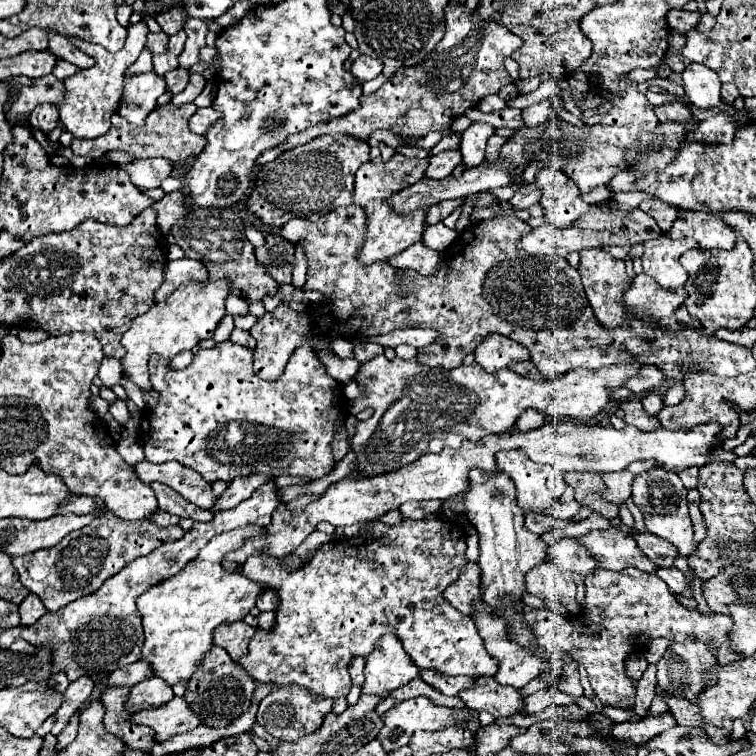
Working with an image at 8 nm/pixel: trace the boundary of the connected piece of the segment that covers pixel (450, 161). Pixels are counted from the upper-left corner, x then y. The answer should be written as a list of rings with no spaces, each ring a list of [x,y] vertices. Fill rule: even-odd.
[[[442,151],[442,153],[438,153],[438,155],[434,155],[430,159],[430,165],[428,165],[424,177],[428,177],[428,179],[444,179],[454,171],[454,167],[460,161],[462,161],[460,151]]]

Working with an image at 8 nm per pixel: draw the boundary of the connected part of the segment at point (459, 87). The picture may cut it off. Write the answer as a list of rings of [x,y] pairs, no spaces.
[[[462,5],[446,7],[446,35],[422,63],[398,69],[376,93],[362,95],[358,111],[352,111],[342,119],[334,119],[334,123],[320,123],[318,127],[290,135],[290,139],[282,143],[282,149],[290,151],[320,135],[336,133],[368,141],[370,133],[376,129],[388,129],[400,137],[412,139],[422,139],[428,131],[441,131],[443,137],[447,136],[452,132],[450,126],[456,117],[476,107],[482,97],[498,93],[500,87],[512,83],[504,69],[504,57],[512,55],[520,43],[522,39],[506,31],[506,27],[482,21],[476,11],[466,15]]]

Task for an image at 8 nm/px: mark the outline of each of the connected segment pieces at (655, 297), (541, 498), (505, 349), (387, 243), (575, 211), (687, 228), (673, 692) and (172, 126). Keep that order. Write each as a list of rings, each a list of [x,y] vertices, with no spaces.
[[[636,275],[630,291],[624,295],[626,309],[634,311],[638,317],[652,315],[654,319],[670,317],[686,299],[686,289],[678,287],[674,291],[662,289],[652,277]]]
[[[520,451],[498,455],[498,469],[516,485],[516,503],[524,511],[544,513],[560,503],[566,481],[554,467],[536,465]]]
[[[488,335],[476,347],[474,355],[476,355],[476,363],[482,365],[488,373],[496,373],[514,363],[530,359],[530,353],[522,345],[518,345],[512,339],[506,339],[502,335]]]
[[[374,201],[366,205],[366,239],[358,253],[358,261],[362,265],[372,265],[376,261],[388,261],[396,253],[404,251],[406,247],[418,243],[424,233],[424,217],[426,211],[416,211],[414,215],[394,215],[386,201]]]
[[[542,169],[534,183],[542,191],[540,205],[544,209],[544,219],[558,229],[572,227],[572,223],[590,209],[590,205],[580,199],[580,191],[574,181],[562,171]]]
[[[680,211],[672,229],[666,233],[670,239],[692,237],[702,249],[732,249],[736,245],[736,233],[722,223],[718,215],[700,211]]]
[[[688,639],[684,643],[672,643],[666,651],[666,655],[656,663],[658,671],[656,671],[656,697],[652,701],[652,707],[648,711],[648,715],[658,715],[662,711],[668,709],[666,705],[666,697],[682,697],[686,701],[690,701],[692,705],[698,703],[698,695],[708,687],[716,683],[716,667],[718,661],[716,657],[712,657],[712,653],[708,651],[706,645],[698,643],[698,639]]]
[[[188,103],[188,105],[182,105],[182,107],[164,105],[164,107],[156,109],[156,111],[152,111],[142,127],[134,127],[122,115],[114,113],[110,117],[110,123],[112,125],[110,125],[108,133],[96,137],[96,139],[74,139],[72,141],[72,153],[74,155],[86,155],[86,157],[98,159],[98,157],[106,155],[108,151],[130,151],[136,159],[162,157],[162,159],[168,159],[172,163],[184,161],[190,155],[198,155],[204,149],[204,145],[206,145],[206,139],[204,137],[194,135],[188,129],[188,119],[194,113],[196,113],[196,105],[194,103]]]

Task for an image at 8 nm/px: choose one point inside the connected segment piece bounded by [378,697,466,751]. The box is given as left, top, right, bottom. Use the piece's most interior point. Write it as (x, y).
(404, 718)

